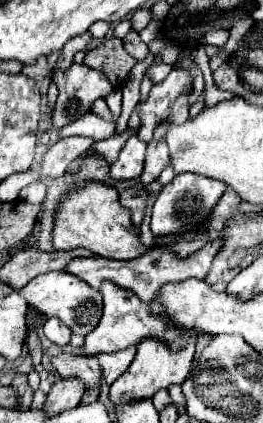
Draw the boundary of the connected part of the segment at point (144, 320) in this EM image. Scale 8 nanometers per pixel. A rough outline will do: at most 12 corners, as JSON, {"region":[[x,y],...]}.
{"region":[[101,283],[103,317],[85,337],[83,355],[115,353],[143,337],[173,347],[183,335],[165,329],[133,291]]}

